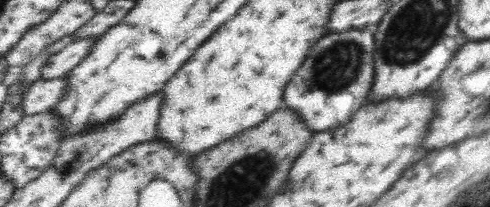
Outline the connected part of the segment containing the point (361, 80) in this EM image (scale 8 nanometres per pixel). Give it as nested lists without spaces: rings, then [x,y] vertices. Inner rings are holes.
[[[349,29],[338,33],[326,34],[314,48],[311,48],[305,63],[301,64],[298,72],[285,92],[287,108],[296,110],[303,121],[313,129],[313,132],[327,130],[342,125],[345,120],[337,120],[343,116],[343,106],[333,104],[331,98],[341,94],[349,94],[353,102],[353,110],[357,111],[369,99],[374,86],[375,74],[375,32],[373,30]]]

